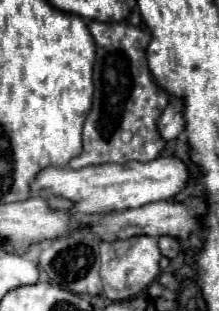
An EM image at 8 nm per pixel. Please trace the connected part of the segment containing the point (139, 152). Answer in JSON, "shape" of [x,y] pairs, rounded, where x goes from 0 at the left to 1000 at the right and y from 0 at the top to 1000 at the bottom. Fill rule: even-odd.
{"shape":[[[406,71],[406,103],[443,141],[425,225],[434,309],[379,412],[379,489],[315,521],[315,540],[361,547],[489,521],[571,527],[589,514],[680,521],[753,476],[753,450],[717,418],[717,386],[781,322],[763,289],[726,270],[708,277],[708,251],[671,212],[662,161],[689,135],[689,109],[662,90],[626,90],[580,71]],[[571,418],[598,424],[598,444],[589,431],[562,437]]]}

